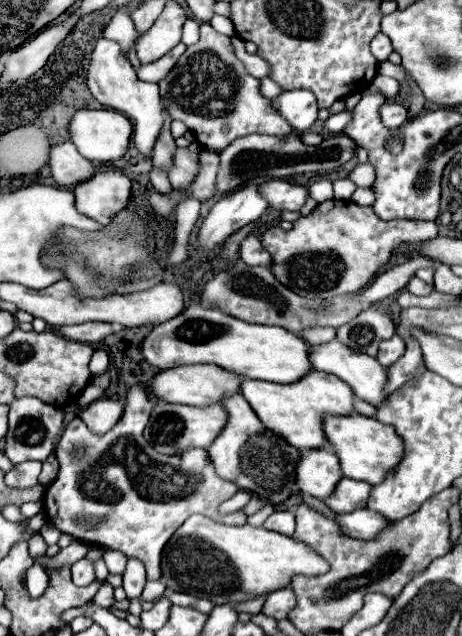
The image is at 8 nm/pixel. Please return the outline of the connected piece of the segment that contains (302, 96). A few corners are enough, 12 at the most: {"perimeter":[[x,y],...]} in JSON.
{"perimeter":[[284,91],[276,111],[298,133],[318,119],[312,91]]}

